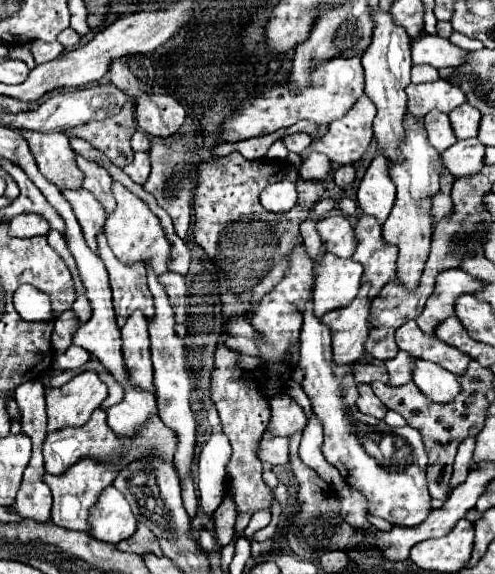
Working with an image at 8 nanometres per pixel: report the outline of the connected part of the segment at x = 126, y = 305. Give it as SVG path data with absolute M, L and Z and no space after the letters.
M103 233L99 235L97 243L99 243L99 257L103 259L107 273L109 273L117 323L127 321L127 317L131 317L131 313L135 311L143 311L143 315L151 319L151 315L155 315L155 309L153 309L151 293L147 289L147 277L145 277L143 263L135 263L131 267L123 265L113 255Z

